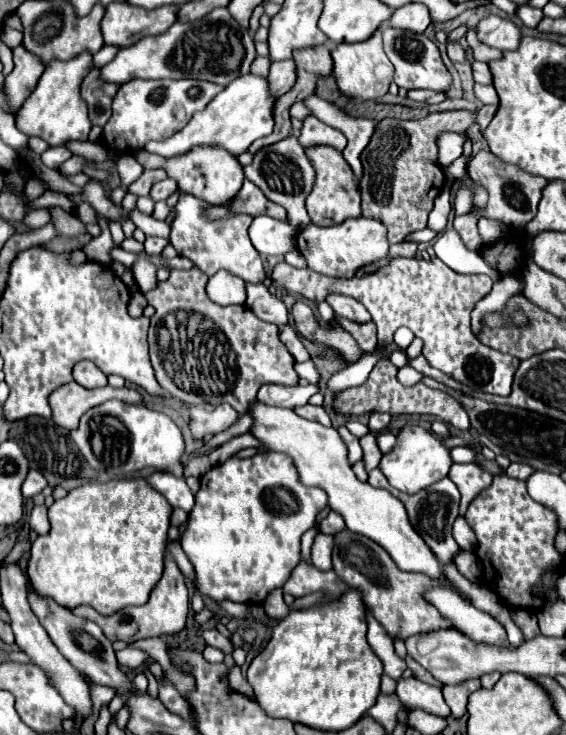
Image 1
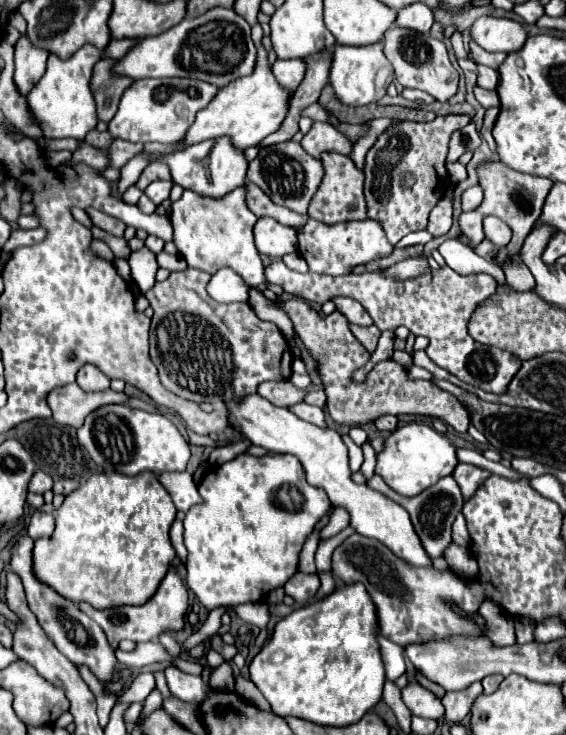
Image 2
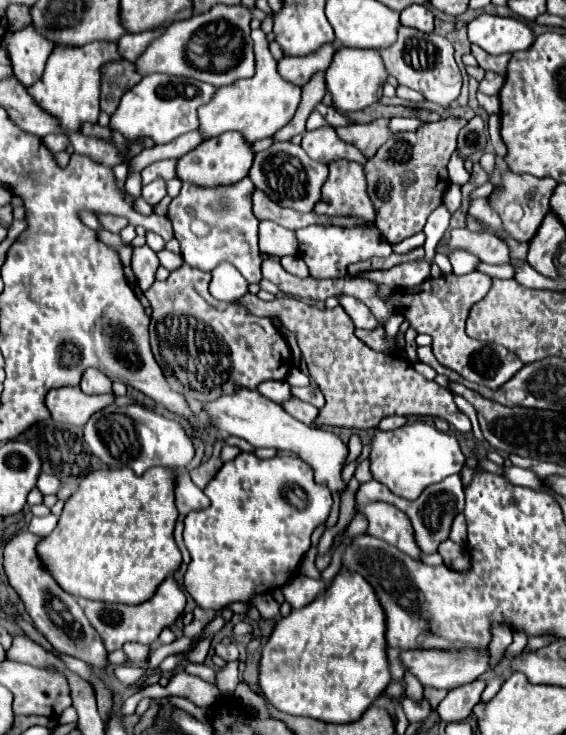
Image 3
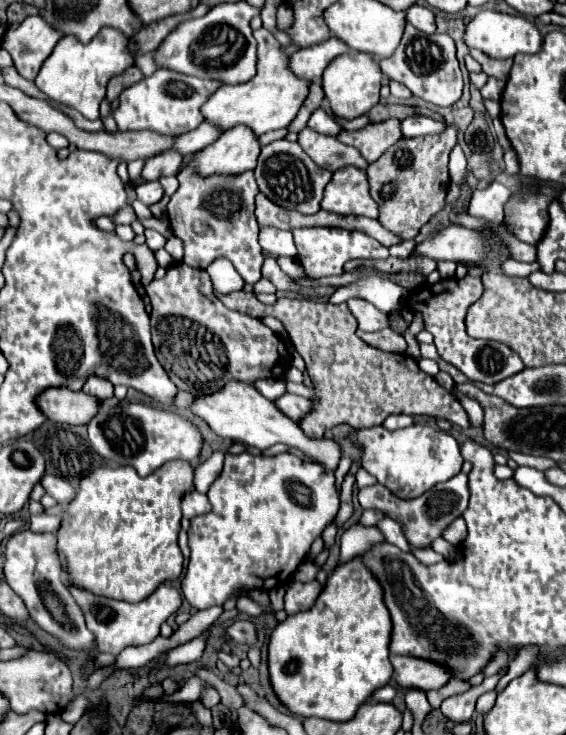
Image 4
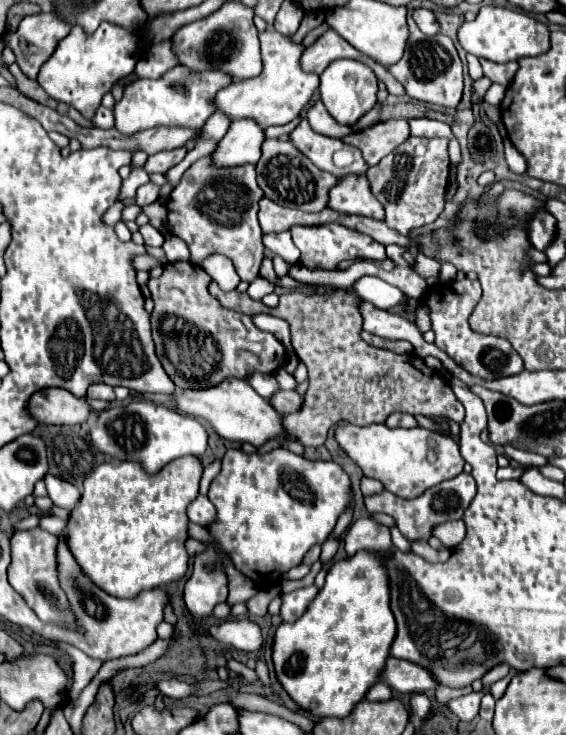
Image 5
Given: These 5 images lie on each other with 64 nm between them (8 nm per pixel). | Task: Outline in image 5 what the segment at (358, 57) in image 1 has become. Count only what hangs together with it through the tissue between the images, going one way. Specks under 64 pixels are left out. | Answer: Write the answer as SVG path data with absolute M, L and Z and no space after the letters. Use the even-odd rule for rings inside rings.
M334 60L324 74L320 76L320 100L324 102L330 116L346 126L352 126L360 116L364 116L368 110L372 110L378 102L378 78L372 72L370 66L366 66L360 60Z

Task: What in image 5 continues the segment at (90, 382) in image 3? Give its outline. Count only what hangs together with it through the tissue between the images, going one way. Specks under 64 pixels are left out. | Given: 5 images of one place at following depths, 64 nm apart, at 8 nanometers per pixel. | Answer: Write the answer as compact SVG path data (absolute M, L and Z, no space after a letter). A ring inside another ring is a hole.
M90 384L88 398L100 398L100 400L114 400L114 390L108 384Z

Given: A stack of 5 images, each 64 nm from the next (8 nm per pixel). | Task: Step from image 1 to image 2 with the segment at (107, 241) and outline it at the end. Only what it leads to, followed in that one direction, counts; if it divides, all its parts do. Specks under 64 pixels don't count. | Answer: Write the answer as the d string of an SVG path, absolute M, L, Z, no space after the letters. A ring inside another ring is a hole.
M92 240L92 244L90 244L90 250L92 250L96 256L104 258L104 260L114 260L114 254L112 254L110 246L108 246L104 240Z

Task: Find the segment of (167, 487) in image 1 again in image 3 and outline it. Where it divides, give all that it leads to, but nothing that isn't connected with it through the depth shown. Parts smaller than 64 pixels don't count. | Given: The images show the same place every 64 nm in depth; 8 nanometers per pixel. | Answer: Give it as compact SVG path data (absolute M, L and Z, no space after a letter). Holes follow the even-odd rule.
M178 470L176 472L176 478L174 478L174 496L176 496L178 512L182 516L186 516L194 508L206 508L210 504L206 494L198 486L194 486L194 482L190 480L190 474L186 470Z

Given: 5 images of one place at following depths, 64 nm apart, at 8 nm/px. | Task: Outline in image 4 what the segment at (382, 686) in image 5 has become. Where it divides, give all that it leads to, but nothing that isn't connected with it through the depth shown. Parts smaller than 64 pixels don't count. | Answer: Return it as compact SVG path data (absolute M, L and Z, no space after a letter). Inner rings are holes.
M387 684L386 686L383 686L382 688L376 690L374 694L371 696L372 701L374 702L392 702L396 695L396 688L392 686L391 684Z

